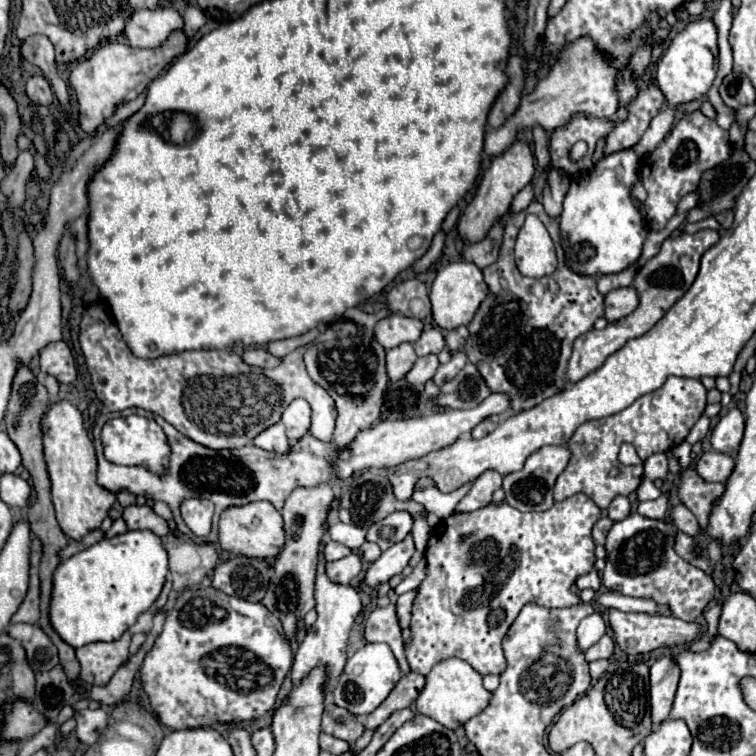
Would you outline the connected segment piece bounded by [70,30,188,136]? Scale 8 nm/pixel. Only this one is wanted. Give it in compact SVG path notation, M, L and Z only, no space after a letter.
M182 30L172 32L170 40L156 50L140 50L122 44L120 40L114 40L100 46L90 58L86 58L86 62L78 62L70 74L70 84L78 98L80 128L86 134L94 136L98 126L104 124L116 112L118 106L128 100L134 100L150 84L150 80L160 74L164 64L168 64L172 58L180 56L186 50L186 42L188 38Z

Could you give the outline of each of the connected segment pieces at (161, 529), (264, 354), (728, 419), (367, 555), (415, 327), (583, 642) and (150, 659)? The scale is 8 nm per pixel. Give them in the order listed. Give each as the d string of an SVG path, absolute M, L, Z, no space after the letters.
M132 504L124 508L124 522L128 524L130 530L150 530L156 536L166 536L168 534L168 524L164 518L160 518L148 504L138 506Z
M248 348L242 354L242 360L250 366L258 366L258 368L276 368L282 364L280 358L272 356L266 348Z
M730 408L728 412L724 412L718 424L712 428L712 434L710 434L712 448L736 458L744 438L744 426L746 426L746 420L738 408Z
M364 542L364 544L360 546L358 554L360 554L366 562L372 562L372 560L376 560L376 558L382 554L382 550L380 550L374 542Z
M390 316L376 324L376 338L380 344L390 350L402 342L414 344L422 334L422 320L418 318L406 318L406 316Z
M590 614L590 616L586 616L586 618L580 622L578 630L576 630L580 648L582 648L582 650L588 650L594 642L600 640L600 636L604 634L604 630L606 630L606 624L604 624L604 620L602 620L600 614Z
M188 588L168 612L164 628L140 668L142 688L160 724L174 730L242 724L274 710L278 690L292 668L294 654L284 638L282 624L260 602L246 602L216 588Z

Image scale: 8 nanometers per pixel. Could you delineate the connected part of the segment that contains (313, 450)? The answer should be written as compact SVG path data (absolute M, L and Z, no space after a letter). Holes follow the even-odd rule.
M490 394L482 404L470 410L442 410L432 416L422 416L422 418L408 418L408 420L382 420L376 426L360 432L348 446L338 448L334 442L322 442L306 434L300 438L286 454L274 454L268 450L262 450L254 444L242 446L238 450L210 450L206 446L200 446L192 442L190 438L182 436L172 424L168 424L162 416L141 409L141 416L154 418L166 432L170 448L172 448L172 458L170 458L170 472L166 476L156 476L148 472L142 466L116 466L110 464L100 446L101 430L104 424L115 417L127 417L140 412L136 408L131 408L120 413L102 413L98 416L93 428L93 443L96 446L96 458L98 458L98 484L104 486L106 490L120 492L122 488L134 492L136 496L150 496L154 500L162 500L170 506L174 522L180 532L184 532L192 542L196 544L214 544L218 540L218 518L224 508L228 506L242 506L254 500L268 500L274 504L276 510L282 510L286 498L292 494L292 490L304 486L304 488L314 488L326 480L336 478L350 478L354 472L364 470L364 468L392 468L396 464L402 464L404 460L414 460L420 458L432 450L444 448L452 444L460 434L470 432L478 422L482 422L486 416L492 414L504 414L508 410L508 396L500 394ZM196 492L204 498L210 498L216 506L214 512L214 524L212 532L206 538L194 536L188 526L184 524L180 516L180 502L186 498L196 496Z

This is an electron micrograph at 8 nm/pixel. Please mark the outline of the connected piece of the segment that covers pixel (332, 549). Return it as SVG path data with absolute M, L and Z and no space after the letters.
M328 540L328 542L326 542L326 548L324 548L326 560L340 560L340 558L348 556L350 552L352 552L352 550L350 550L348 546L338 544L338 542L334 542L334 540Z

